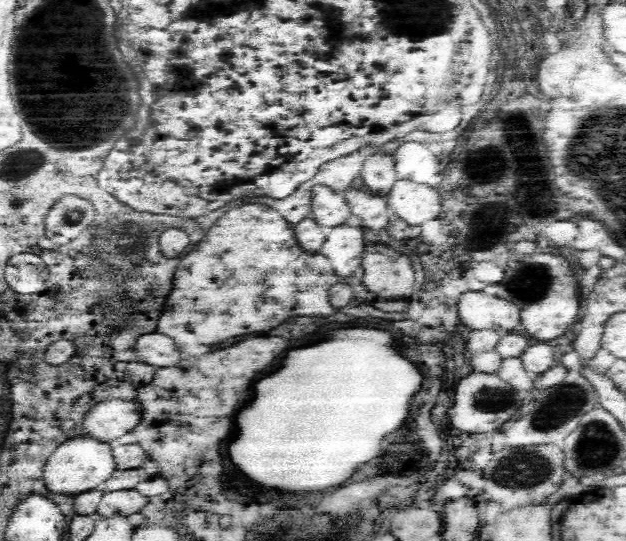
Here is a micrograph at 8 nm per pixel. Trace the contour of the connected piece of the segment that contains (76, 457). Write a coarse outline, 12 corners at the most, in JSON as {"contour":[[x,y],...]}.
{"contour":[[73,438],[45,464],[55,494],[97,490],[117,472],[107,442]]}

